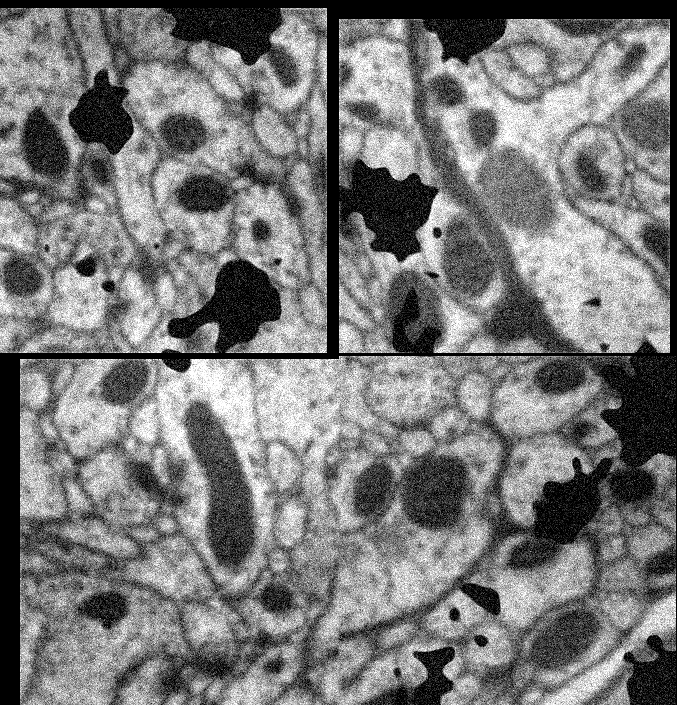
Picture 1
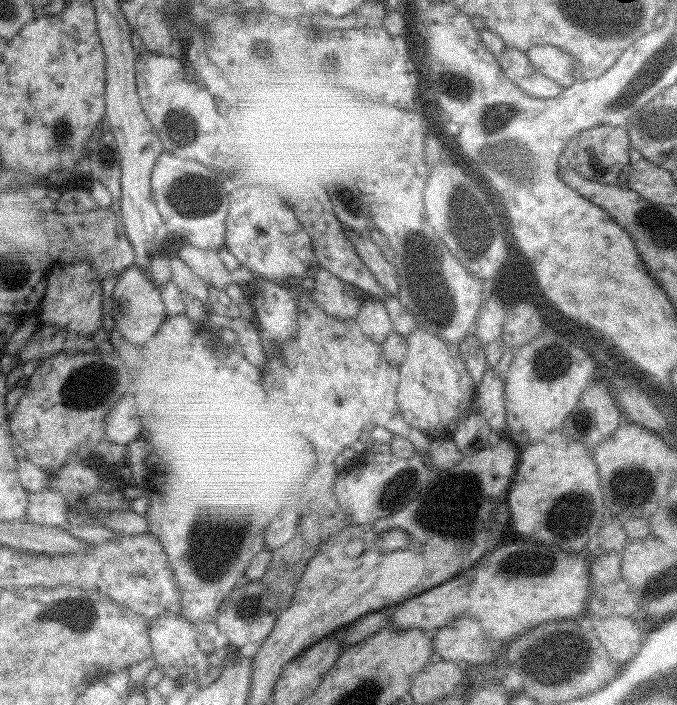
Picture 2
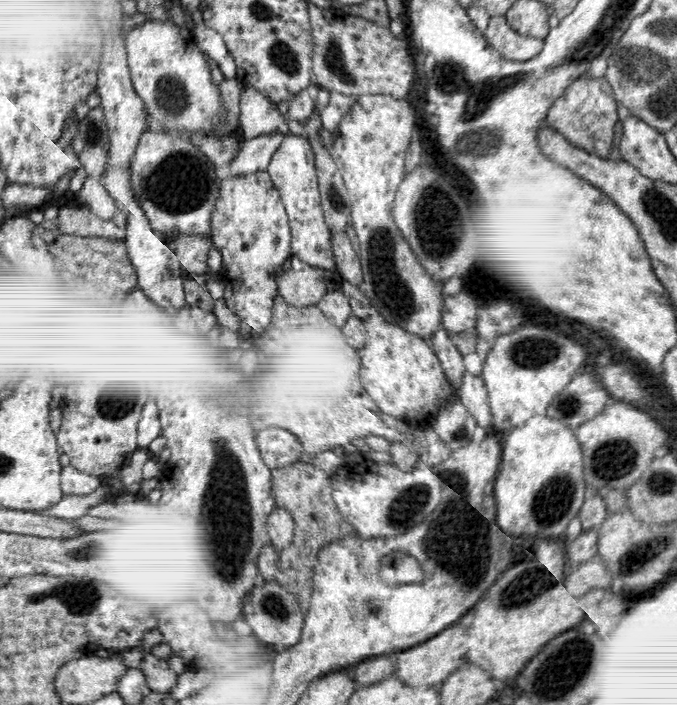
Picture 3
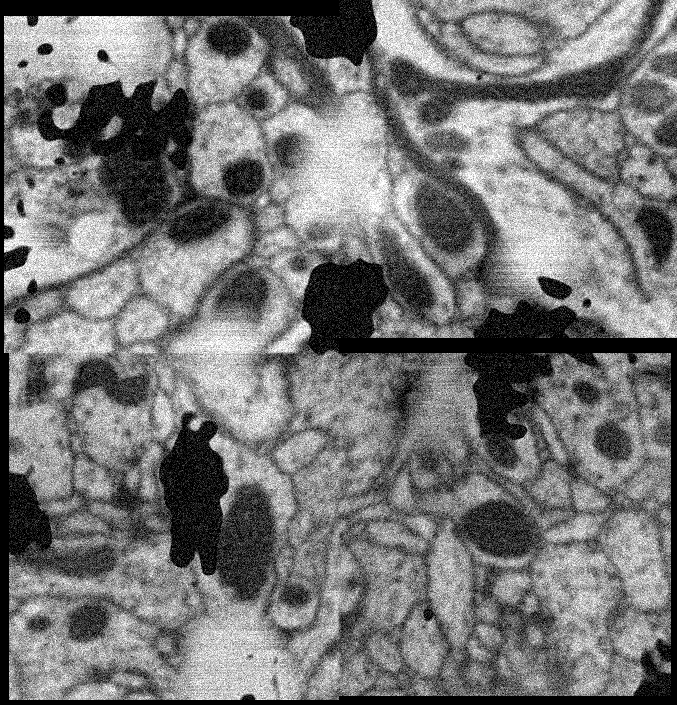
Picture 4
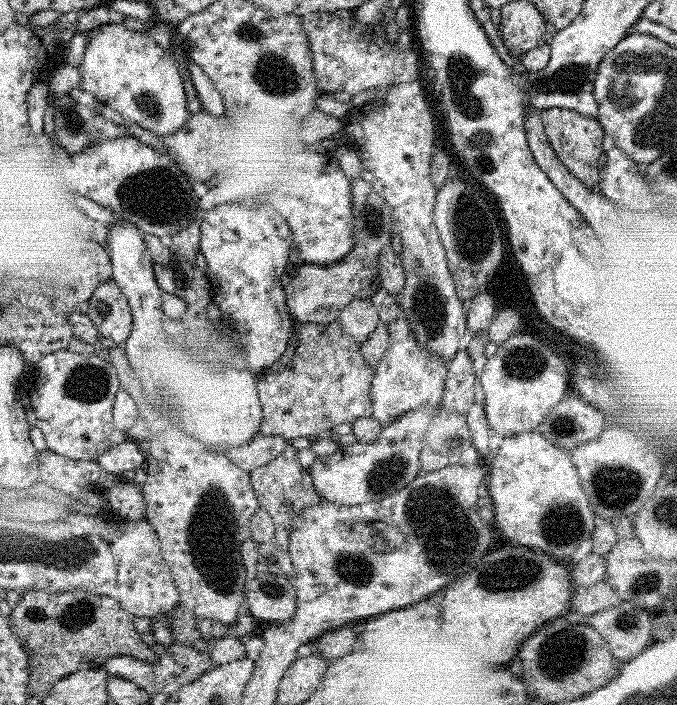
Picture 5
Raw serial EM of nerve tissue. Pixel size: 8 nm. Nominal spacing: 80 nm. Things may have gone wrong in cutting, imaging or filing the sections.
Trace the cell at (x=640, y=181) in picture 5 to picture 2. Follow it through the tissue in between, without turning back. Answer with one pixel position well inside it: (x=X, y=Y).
(x=654, y=183)

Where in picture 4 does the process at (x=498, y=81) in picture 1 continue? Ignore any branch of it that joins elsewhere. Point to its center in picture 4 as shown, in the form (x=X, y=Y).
(x=504, y=66)

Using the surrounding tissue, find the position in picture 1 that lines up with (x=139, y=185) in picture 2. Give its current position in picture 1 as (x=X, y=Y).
(x=132, y=184)

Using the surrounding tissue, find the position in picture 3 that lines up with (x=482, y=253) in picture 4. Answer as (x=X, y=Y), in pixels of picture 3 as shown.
(x=469, y=262)

